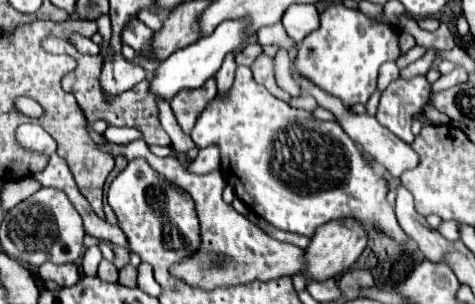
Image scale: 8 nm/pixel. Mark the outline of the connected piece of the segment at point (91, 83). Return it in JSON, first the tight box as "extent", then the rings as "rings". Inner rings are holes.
{"extent":[42,37,172,145],"rings":[[[55,37],[46,38],[42,47],[54,54],[68,54],[70,57],[76,59],[78,67],[74,71],[70,71],[68,75],[64,75],[62,79],[62,89],[72,93],[76,97],[76,101],[80,103],[84,115],[88,121],[94,121],[94,119],[106,119],[110,125],[114,127],[136,127],[138,131],[142,131],[142,135],[146,137],[146,143],[158,143],[158,145],[172,145],[170,137],[166,135],[166,131],[162,129],[160,121],[158,121],[158,111],[156,111],[156,103],[154,103],[154,97],[150,95],[148,91],[148,85],[150,81],[144,79],[140,81],[138,85],[134,85],[128,93],[120,93],[116,97],[106,97],[106,93],[102,91],[100,87],[100,55],[96,57],[90,57],[90,55],[82,55],[78,53],[72,45],[68,45],[66,41]]]}

